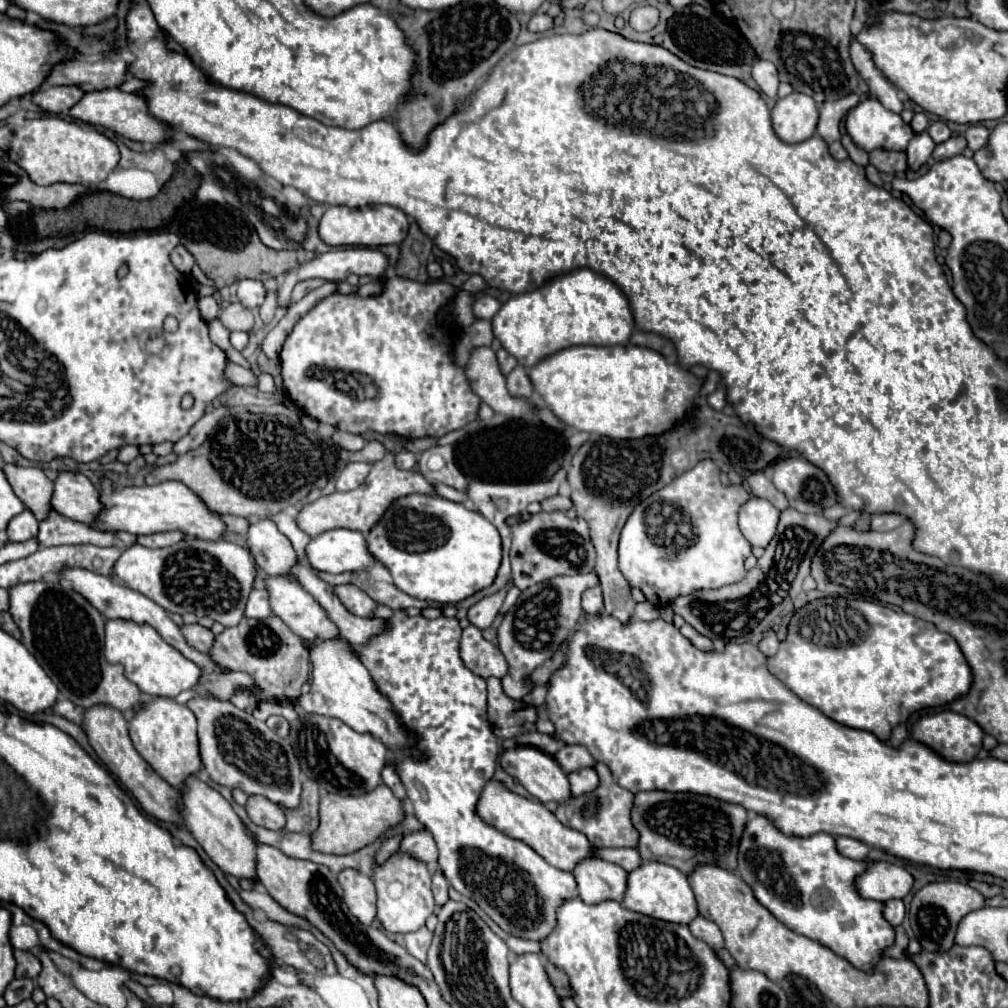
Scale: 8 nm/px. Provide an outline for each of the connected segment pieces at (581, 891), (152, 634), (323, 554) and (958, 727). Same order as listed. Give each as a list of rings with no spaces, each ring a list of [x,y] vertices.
[[[584,859],[576,865],[574,877],[578,883],[578,895],[588,905],[600,901],[622,901],[628,887],[628,873],[602,859]]]
[[[106,619],[104,655],[108,663],[124,665],[126,677],[152,697],[176,697],[184,689],[192,689],[200,677],[198,665],[172,649],[150,625],[140,625],[124,619]]]
[[[332,529],[314,537],[306,547],[314,569],[328,573],[366,571],[378,561],[368,553],[368,541],[352,529]]]
[[[940,711],[934,715],[926,715],[920,721],[916,721],[916,725],[912,727],[912,737],[922,743],[928,745],[934,753],[938,753],[940,757],[952,761],[952,763],[968,763],[972,759],[976,759],[978,751],[982,749],[982,737],[984,731],[980,729],[980,725],[976,725],[976,721],[954,713],[954,711]]]

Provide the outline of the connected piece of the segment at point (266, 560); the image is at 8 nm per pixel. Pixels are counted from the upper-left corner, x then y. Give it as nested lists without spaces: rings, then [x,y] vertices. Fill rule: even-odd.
[[[270,519],[250,521],[248,549],[256,565],[270,577],[276,577],[276,573],[288,573],[288,569],[292,569],[292,561],[298,561],[290,539],[282,535]]]

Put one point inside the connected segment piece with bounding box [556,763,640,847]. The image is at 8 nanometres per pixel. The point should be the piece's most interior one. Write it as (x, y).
(603, 816)

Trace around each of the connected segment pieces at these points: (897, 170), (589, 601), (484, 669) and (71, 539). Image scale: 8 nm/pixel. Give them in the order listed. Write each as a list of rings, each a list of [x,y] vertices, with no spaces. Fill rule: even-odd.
[[[876,149],[876,151],[870,153],[870,163],[872,163],[880,173],[902,175],[902,173],[906,171],[906,153]]]
[[[592,587],[582,595],[582,609],[588,615],[594,615],[602,609],[602,591],[600,591],[600,587]]]
[[[466,627],[462,631],[462,637],[468,639],[468,641],[462,641],[462,649],[472,649],[472,651],[478,651],[478,653],[472,653],[470,657],[478,657],[476,663],[474,659],[468,663],[468,659],[464,659],[464,651],[460,649],[460,659],[464,661],[466,667],[472,667],[474,673],[480,673],[484,679],[488,677],[504,677],[508,667],[506,667],[506,661],[504,661],[504,655],[498,651],[496,645],[492,645],[490,641],[486,641],[480,633],[478,627]],[[476,667],[476,669],[474,669]]]
[[[52,511],[46,521],[40,521],[40,533],[36,539],[40,547],[80,545],[80,543],[116,545],[116,535],[112,531],[102,531],[84,523],[76,523],[56,511]]]

